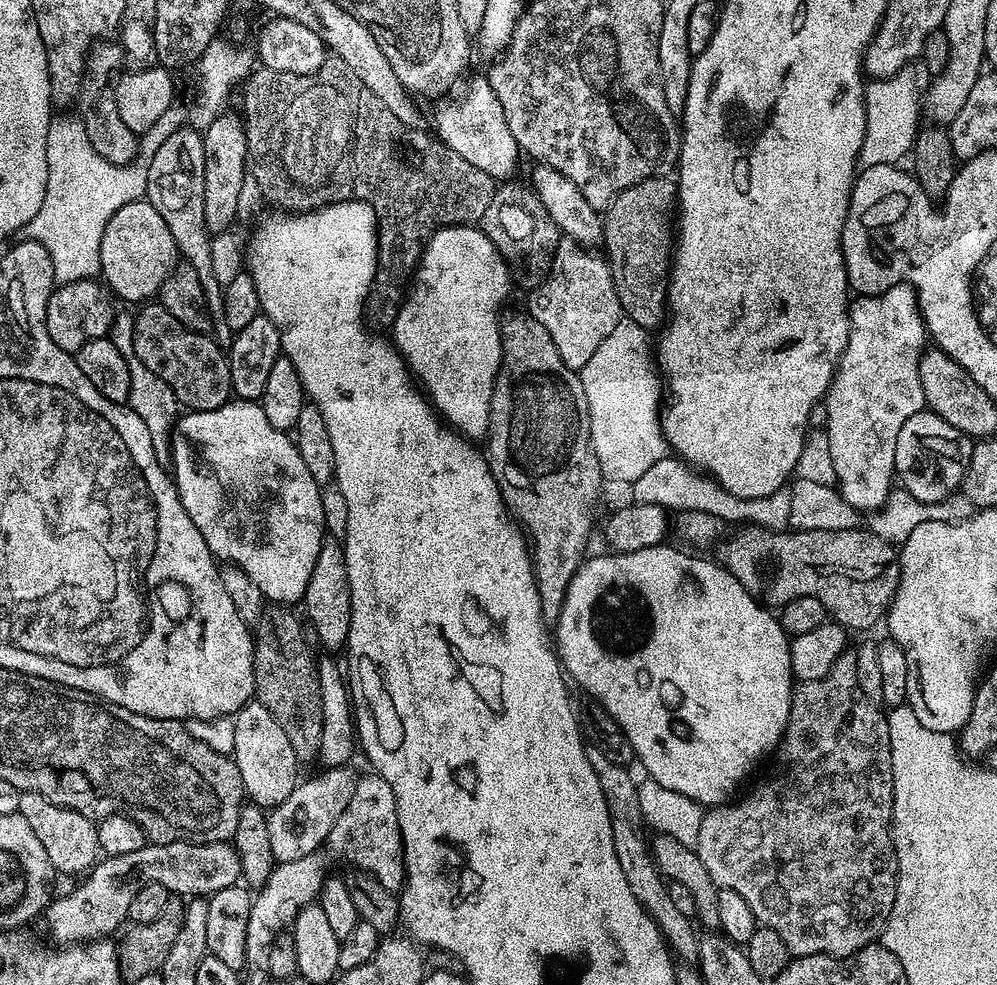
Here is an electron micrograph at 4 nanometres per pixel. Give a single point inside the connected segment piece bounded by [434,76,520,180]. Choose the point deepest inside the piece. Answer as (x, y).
(475, 127)

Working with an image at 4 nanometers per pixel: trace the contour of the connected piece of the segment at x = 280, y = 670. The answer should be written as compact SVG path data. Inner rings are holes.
M282 606L267 607L256 624L252 655L254 696L270 710L285 731L297 763L304 764L319 757L323 706L316 658L308 650L302 628L291 612L291 609Z

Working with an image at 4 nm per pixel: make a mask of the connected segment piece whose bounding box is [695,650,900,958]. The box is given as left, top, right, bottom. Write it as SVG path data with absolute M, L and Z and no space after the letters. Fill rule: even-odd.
M845 650L830 670L822 678L806 680L795 685L790 706L790 718L784 731L784 736L774 753L776 769L757 786L747 793L750 806L744 806L744 862L722 862L724 852L734 850L728 846L718 846L708 840L708 830L712 824L698 826L698 842L696 853L702 858L702 866L706 866L710 878L714 878L716 887L726 890L738 890L742 898L754 910L757 925L774 930L782 942L786 942L789 953L797 956L849 956L867 944L875 944L881 939L886 922L890 918L890 910L896 897L896 878L900 867L896 861L896 847L892 845L892 747L890 746L890 730L887 715L882 711L877 701L866 698L862 694L862 686L858 686L858 666L855 651Z

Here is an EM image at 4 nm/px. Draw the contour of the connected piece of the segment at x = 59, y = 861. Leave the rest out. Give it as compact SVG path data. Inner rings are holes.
M21 792L18 798L18 812L30 825L30 830L42 842L46 858L50 858L53 869L60 872L80 872L84 874L97 863L101 855L96 824L87 816L78 814L73 808L63 808L61 804L52 804L45 796L37 792Z

